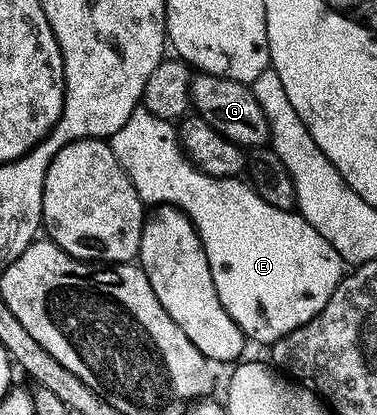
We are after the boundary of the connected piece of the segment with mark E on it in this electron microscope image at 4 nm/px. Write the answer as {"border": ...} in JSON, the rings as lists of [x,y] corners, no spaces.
{"border":[[[135,110],[123,127],[111,135],[109,145],[144,204],[151,208],[176,206],[189,216],[205,248],[209,272],[213,272],[213,288],[217,288],[225,312],[233,316],[243,335],[266,343],[275,342],[313,320],[313,316],[329,304],[329,296],[333,296],[345,273],[343,257],[298,212],[273,208],[273,204],[269,204],[269,200],[261,197],[250,181],[242,177],[214,178],[201,172],[187,159],[179,145],[178,129],[168,119],[153,116],[148,110]]]}

